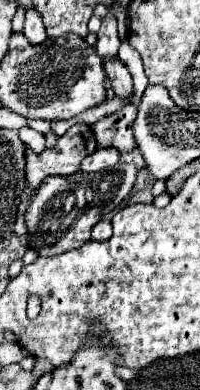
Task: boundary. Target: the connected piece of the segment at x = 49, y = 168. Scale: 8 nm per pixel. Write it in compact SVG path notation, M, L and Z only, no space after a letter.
M82 123L73 125L53 148L45 148L41 154L35 154L27 144L27 162L25 176L29 190L37 190L43 184L43 178L51 174L71 176L79 170L81 160L95 150L95 140L90 126Z

